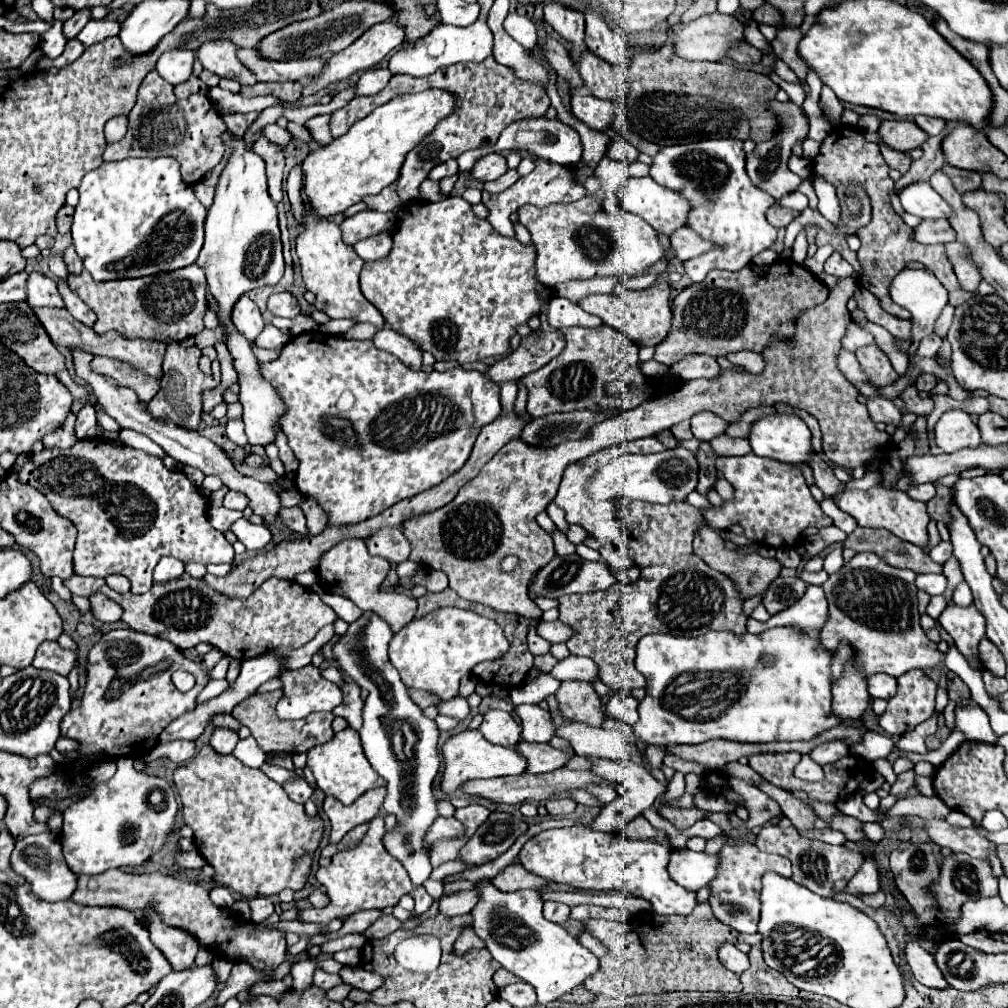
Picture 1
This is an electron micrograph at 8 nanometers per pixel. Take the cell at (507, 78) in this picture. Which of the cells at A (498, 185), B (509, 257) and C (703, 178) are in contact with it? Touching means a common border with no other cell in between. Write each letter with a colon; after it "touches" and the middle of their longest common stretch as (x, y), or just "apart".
A: apart
B: touches (411, 202)
C: apart

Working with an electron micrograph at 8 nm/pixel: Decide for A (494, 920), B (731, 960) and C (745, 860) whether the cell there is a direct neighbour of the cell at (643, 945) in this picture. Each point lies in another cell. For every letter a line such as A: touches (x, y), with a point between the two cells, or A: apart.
A: touches (594, 973)
B: touches (721, 962)
C: touches (722, 921)

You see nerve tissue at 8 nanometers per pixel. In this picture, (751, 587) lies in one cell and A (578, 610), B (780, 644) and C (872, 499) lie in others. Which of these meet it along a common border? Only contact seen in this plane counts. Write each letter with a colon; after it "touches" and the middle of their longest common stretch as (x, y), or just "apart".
A: touches (712, 567)
B: apart
C: apart

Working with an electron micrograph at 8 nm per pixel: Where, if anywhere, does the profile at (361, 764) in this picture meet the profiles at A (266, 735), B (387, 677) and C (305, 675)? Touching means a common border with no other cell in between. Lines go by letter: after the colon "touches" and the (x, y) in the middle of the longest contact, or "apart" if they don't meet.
A: touches (321, 742)
B: touches (369, 760)
C: apart

